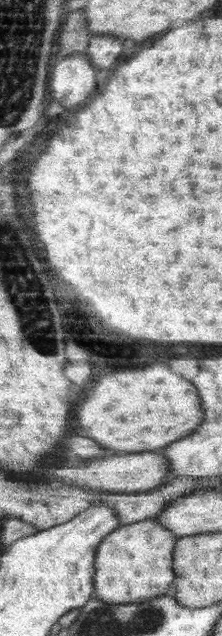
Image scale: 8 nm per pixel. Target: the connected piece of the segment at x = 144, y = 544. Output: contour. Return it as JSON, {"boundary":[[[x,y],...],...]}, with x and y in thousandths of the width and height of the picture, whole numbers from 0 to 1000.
{"boundary":[[[707,816],[545,827],[450,855],[437,866],[423,939],[473,948],[644,948],[667,942],[770,936],[793,915],[784,866],[806,846]]]}

